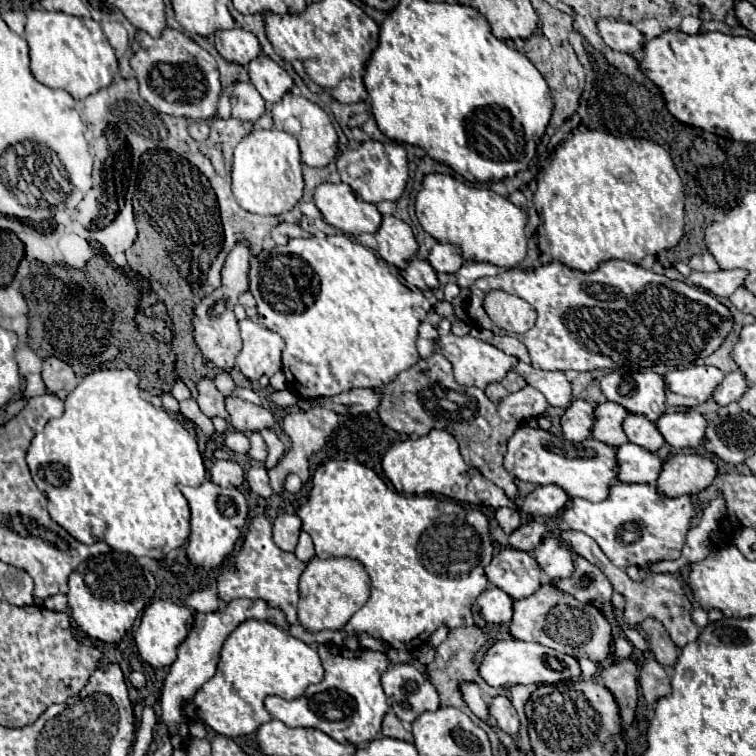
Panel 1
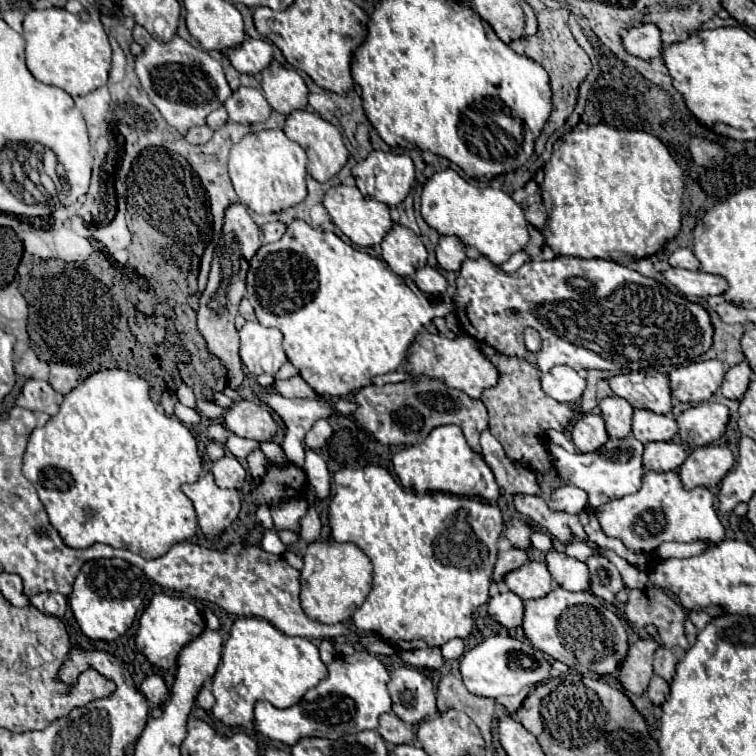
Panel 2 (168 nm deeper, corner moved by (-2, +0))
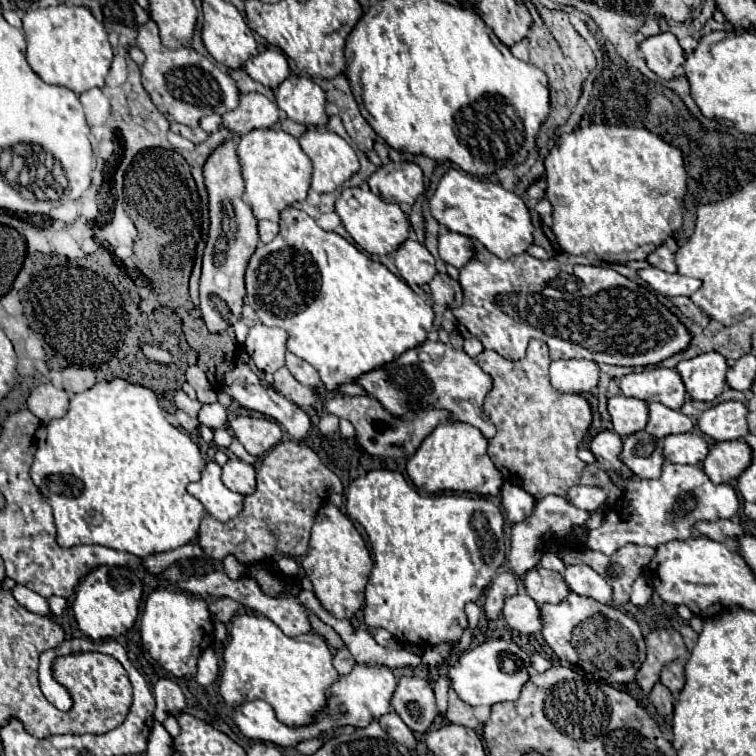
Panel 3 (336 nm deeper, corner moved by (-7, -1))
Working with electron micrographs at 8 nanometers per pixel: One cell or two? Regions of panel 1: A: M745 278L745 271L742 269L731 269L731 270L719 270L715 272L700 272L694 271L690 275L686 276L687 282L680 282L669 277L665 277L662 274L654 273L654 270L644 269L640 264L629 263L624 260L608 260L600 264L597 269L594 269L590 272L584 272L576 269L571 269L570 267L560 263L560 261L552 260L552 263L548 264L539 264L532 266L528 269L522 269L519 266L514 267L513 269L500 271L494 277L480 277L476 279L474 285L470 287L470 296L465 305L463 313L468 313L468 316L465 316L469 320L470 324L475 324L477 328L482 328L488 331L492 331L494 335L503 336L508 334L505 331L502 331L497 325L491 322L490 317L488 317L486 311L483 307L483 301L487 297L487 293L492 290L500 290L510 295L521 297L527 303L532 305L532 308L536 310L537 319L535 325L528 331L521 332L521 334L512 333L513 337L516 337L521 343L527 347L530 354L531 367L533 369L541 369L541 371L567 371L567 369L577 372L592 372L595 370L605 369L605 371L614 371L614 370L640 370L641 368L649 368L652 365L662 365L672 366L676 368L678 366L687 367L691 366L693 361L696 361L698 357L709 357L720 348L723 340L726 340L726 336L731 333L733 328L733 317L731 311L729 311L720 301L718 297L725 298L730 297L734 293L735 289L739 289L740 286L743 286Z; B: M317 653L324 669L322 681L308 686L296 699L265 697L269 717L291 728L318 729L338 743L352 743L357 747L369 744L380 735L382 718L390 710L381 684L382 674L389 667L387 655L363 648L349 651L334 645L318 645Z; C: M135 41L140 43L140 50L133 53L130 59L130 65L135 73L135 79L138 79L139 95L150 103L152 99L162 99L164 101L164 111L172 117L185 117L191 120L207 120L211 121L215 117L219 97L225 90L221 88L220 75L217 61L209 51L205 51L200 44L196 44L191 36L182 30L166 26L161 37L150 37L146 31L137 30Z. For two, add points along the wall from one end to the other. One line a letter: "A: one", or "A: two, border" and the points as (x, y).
A: two, border (687, 282), (707, 290), (717, 298)
B: one
C: one

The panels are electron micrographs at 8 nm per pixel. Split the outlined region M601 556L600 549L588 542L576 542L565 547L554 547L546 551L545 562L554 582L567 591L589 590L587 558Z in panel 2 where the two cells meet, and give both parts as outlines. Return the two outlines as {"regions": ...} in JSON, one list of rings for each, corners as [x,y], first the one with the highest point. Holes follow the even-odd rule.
{"regions":[[[[588,542],[572,543],[571,545],[562,547],[562,549],[569,555],[569,557],[583,562],[585,562],[587,558],[595,555],[601,556],[600,549],[598,549],[596,546],[592,546],[591,543]]],[[[558,546],[546,551],[545,562],[554,585],[572,592],[589,590],[589,569],[585,562],[569,557]]]]}

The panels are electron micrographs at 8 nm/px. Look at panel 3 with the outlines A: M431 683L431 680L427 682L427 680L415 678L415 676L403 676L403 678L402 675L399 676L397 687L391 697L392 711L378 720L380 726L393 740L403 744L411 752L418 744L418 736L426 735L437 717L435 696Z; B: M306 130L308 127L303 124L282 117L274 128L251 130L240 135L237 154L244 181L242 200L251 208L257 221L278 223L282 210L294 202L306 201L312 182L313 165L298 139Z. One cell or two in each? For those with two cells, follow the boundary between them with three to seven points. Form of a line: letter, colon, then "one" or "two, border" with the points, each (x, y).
A: two, border (392, 711), (404, 723), (417, 736)
B: two, border (278, 125), (287, 132), (297, 139)

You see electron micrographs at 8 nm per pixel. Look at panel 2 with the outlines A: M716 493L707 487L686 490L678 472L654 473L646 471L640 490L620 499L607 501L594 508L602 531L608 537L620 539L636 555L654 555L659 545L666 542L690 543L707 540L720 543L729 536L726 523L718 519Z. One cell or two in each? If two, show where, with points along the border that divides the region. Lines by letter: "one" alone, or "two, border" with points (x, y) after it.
A: one

